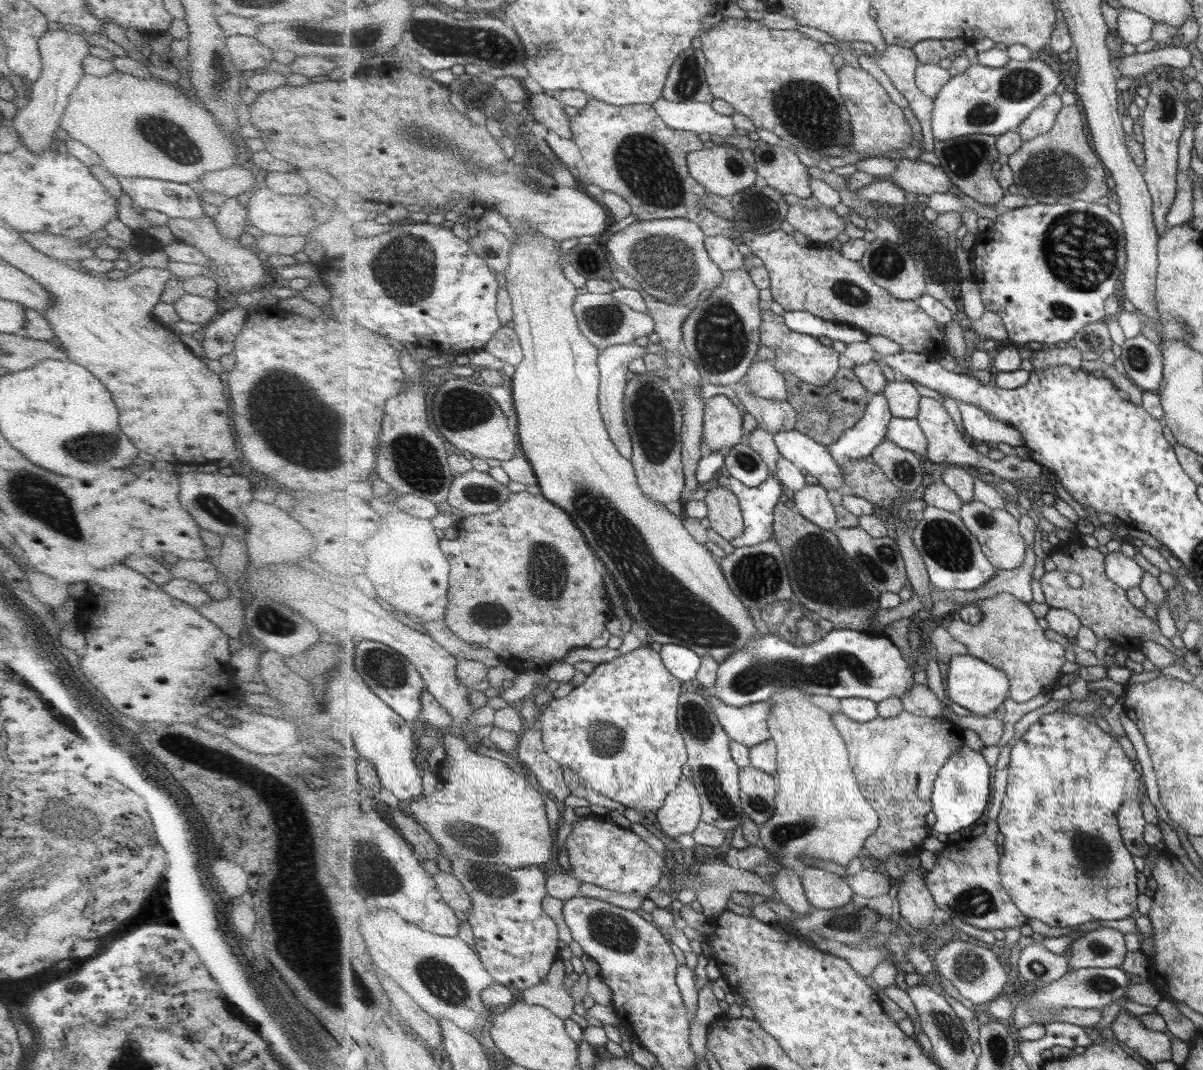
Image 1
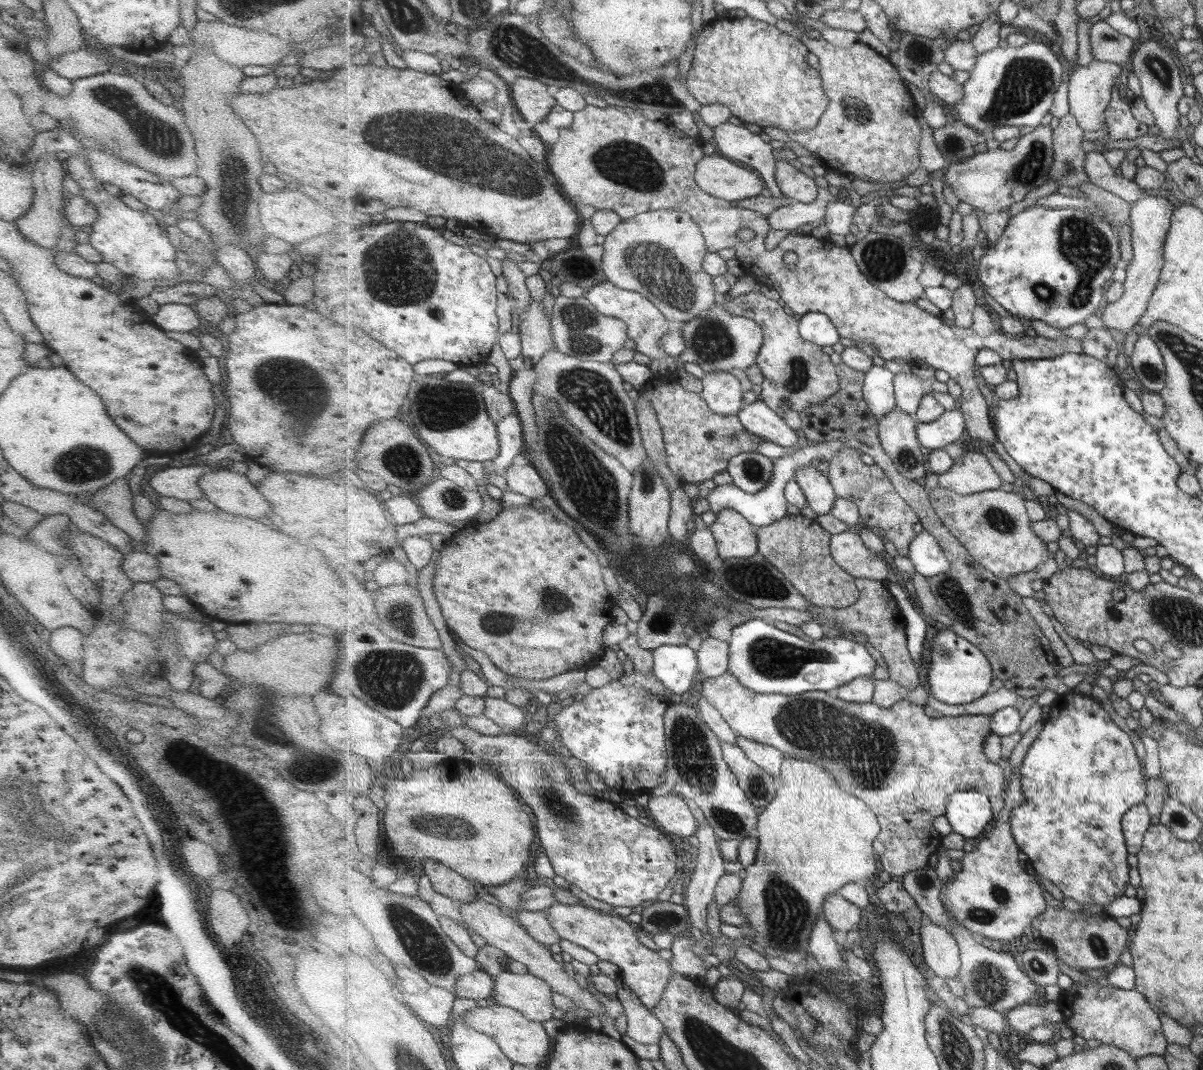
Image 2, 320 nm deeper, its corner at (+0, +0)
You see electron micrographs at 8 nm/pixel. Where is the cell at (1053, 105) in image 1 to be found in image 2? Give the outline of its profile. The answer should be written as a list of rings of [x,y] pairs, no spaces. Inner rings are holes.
[[[1039,125],[1012,145],[1001,145],[977,153],[963,162],[951,164],[943,182],[949,182],[960,200],[970,204],[975,211],[984,210],[989,214],[1003,212],[1025,200],[1029,192],[1049,182],[1052,166],[1056,162],[1055,155],[1054,129],[1049,125]]]

